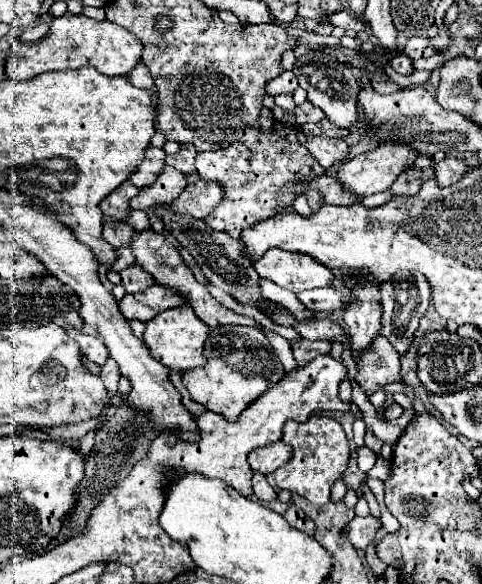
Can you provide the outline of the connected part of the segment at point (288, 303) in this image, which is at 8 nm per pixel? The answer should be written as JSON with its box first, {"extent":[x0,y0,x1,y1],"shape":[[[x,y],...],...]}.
{"extent":[260,278,315,319],"shape":[[[260,278],[261,294],[274,303],[280,304],[290,310],[298,319],[311,318],[315,316],[314,312],[307,310],[300,303],[295,293],[287,291],[276,285],[274,282]]]}

